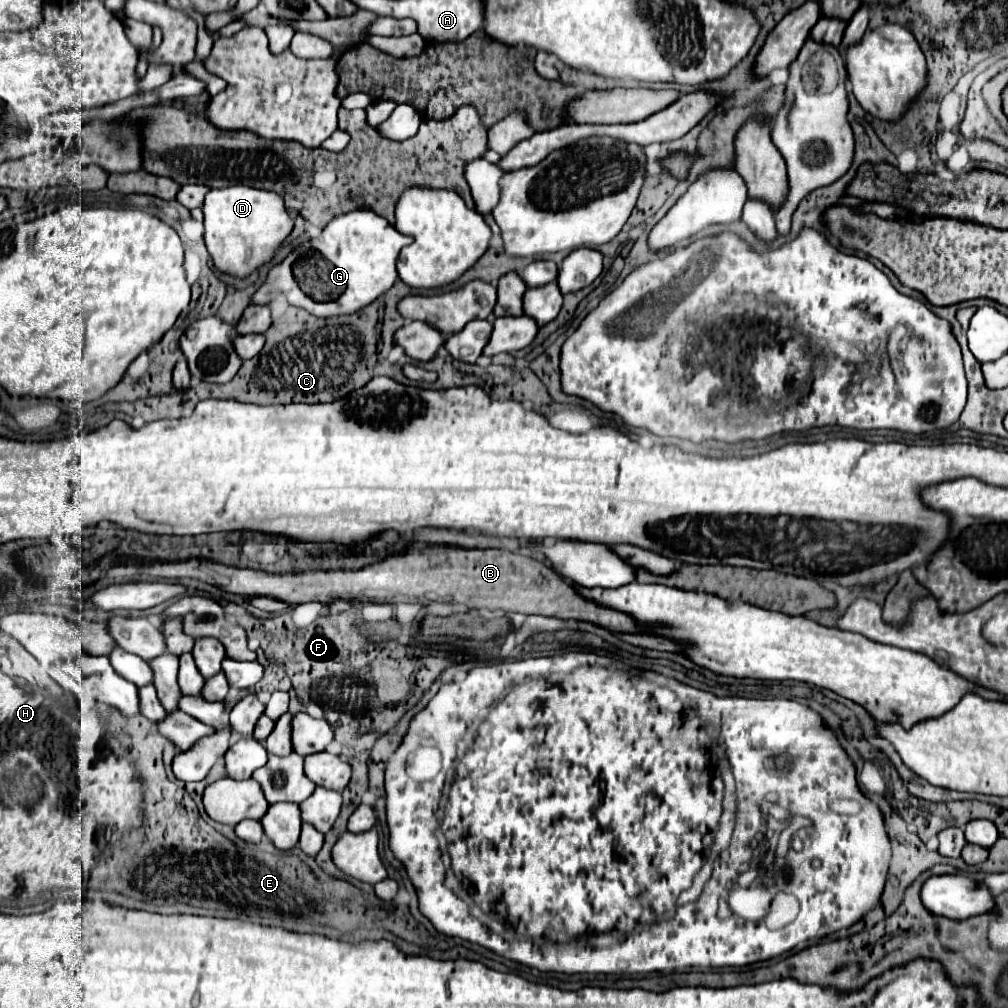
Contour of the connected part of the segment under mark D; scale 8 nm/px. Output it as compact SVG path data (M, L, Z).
M250 186L210 190L202 210L206 226L204 240L214 266L234 278L246 278L260 266L268 264L294 228L294 222L276 192L256 190Z

